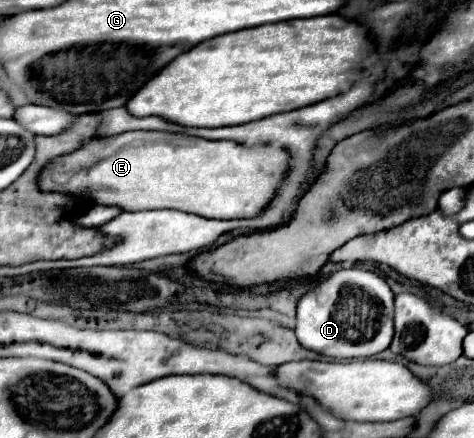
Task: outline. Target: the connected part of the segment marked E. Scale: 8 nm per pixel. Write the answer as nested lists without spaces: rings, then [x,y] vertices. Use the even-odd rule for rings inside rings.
[[[132,131],[106,139],[94,139],[92,143],[86,143],[86,147],[80,147],[80,151],[54,159],[42,171],[40,189],[90,195],[96,203],[118,205],[122,211],[178,209],[212,219],[248,219],[260,215],[270,205],[270,199],[278,193],[282,175],[286,175],[286,163],[292,165],[292,155],[278,151],[278,147],[270,147],[270,143],[240,145],[234,141],[210,141],[170,131]]]

